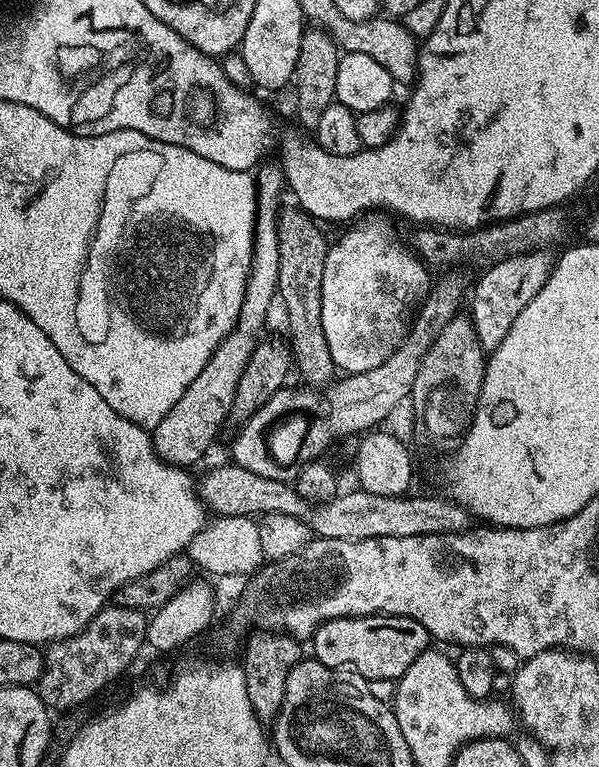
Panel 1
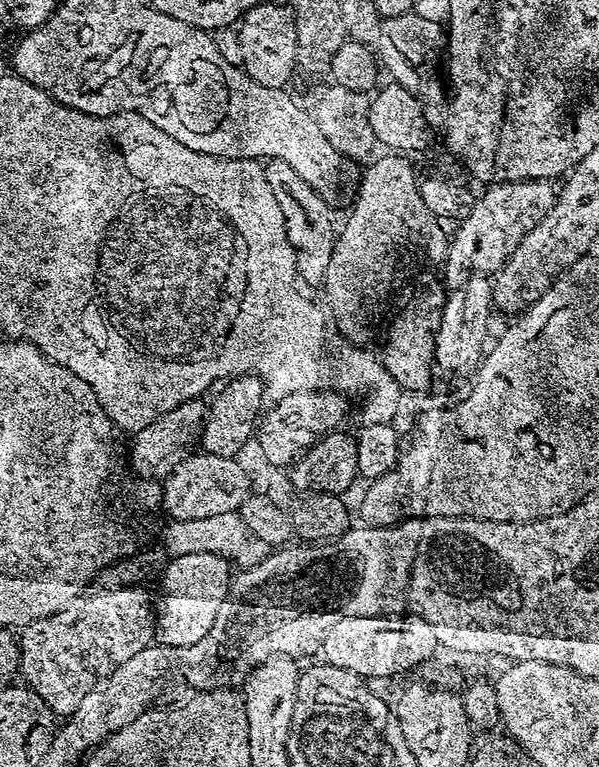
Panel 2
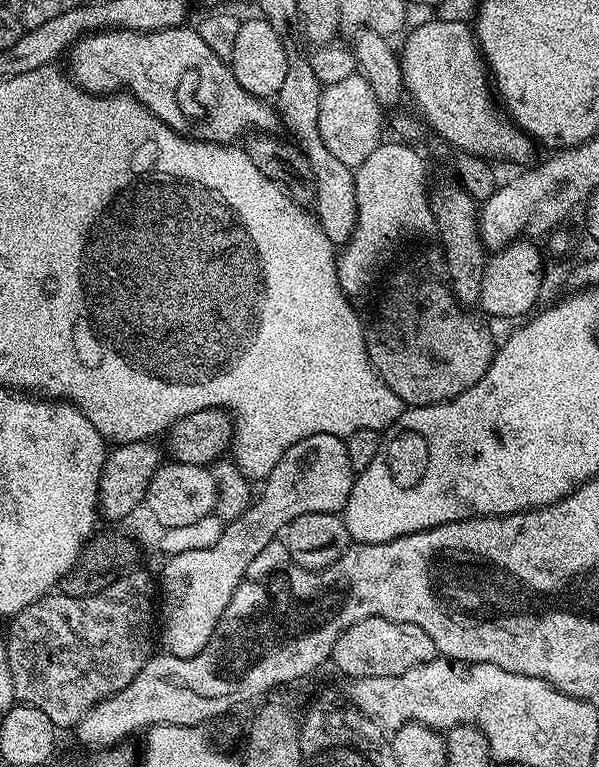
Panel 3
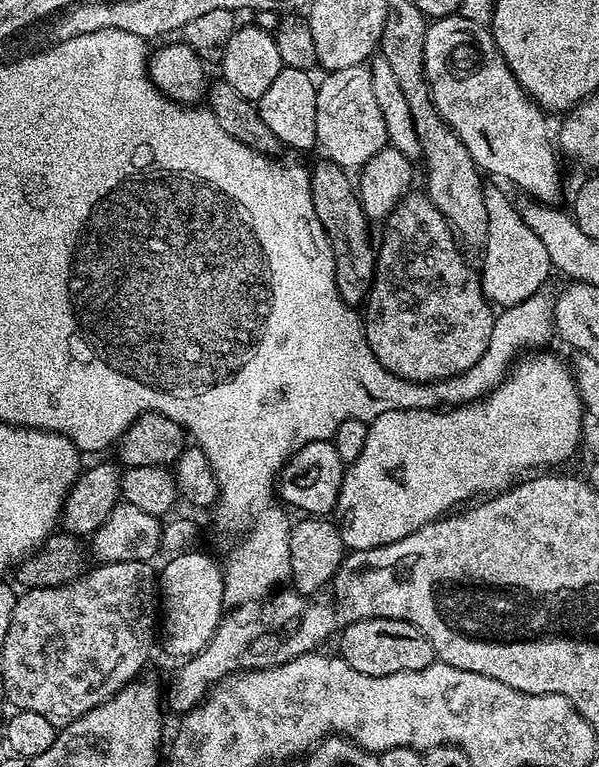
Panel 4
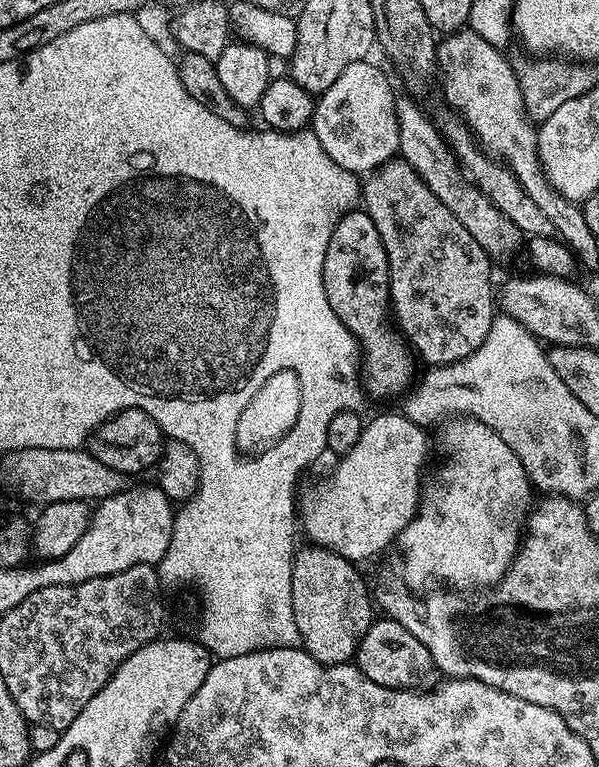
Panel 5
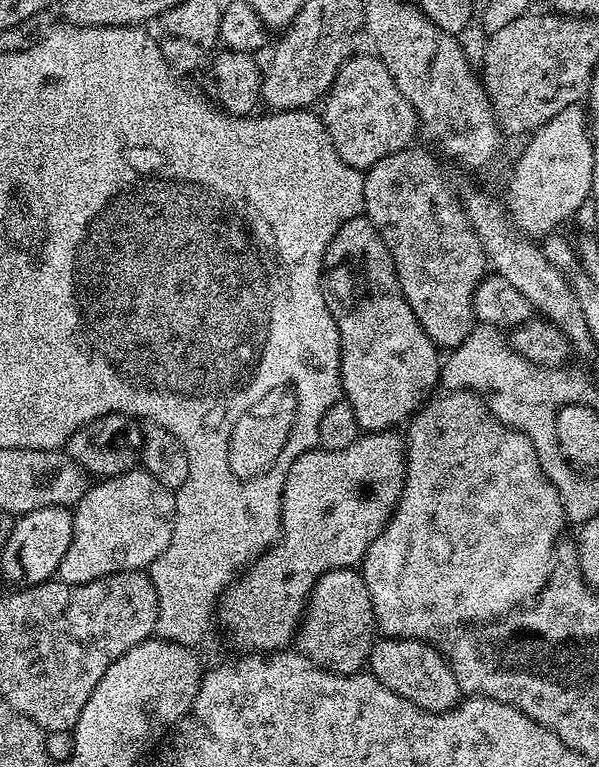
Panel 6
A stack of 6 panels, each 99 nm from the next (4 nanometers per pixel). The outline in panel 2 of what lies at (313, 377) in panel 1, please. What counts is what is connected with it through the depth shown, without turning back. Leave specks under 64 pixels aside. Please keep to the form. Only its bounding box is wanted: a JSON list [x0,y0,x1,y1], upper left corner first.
[263,160,337,286]

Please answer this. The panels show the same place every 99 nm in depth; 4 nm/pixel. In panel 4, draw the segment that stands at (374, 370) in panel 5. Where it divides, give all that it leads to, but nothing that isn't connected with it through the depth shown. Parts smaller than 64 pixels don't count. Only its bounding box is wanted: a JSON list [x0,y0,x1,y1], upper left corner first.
[310,158,378,306]

